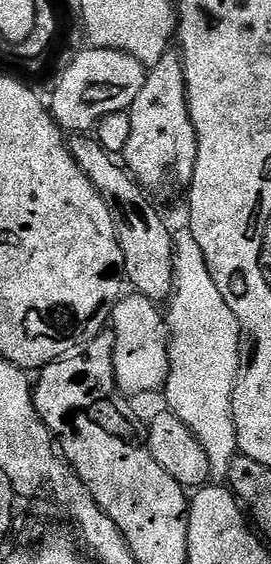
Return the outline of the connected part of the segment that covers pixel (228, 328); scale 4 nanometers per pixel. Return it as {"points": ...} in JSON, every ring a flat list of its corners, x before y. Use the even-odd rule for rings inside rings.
{"points":[[183,229,176,230,173,238,175,286,165,307,171,353,171,368,165,384,166,406,185,421,197,441,201,441,209,457,212,476,223,477,229,469,229,461,233,461,239,450,233,425,233,389,241,366,239,322,233,309,225,305,221,289,217,289,209,273,209,265,205,265,205,253,201,253,197,237,193,237,190,229]]}

